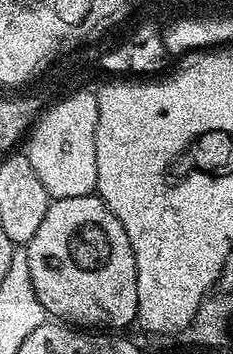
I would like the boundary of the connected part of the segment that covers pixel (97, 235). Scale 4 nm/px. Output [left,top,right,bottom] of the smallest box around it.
[25,193,137,332]

